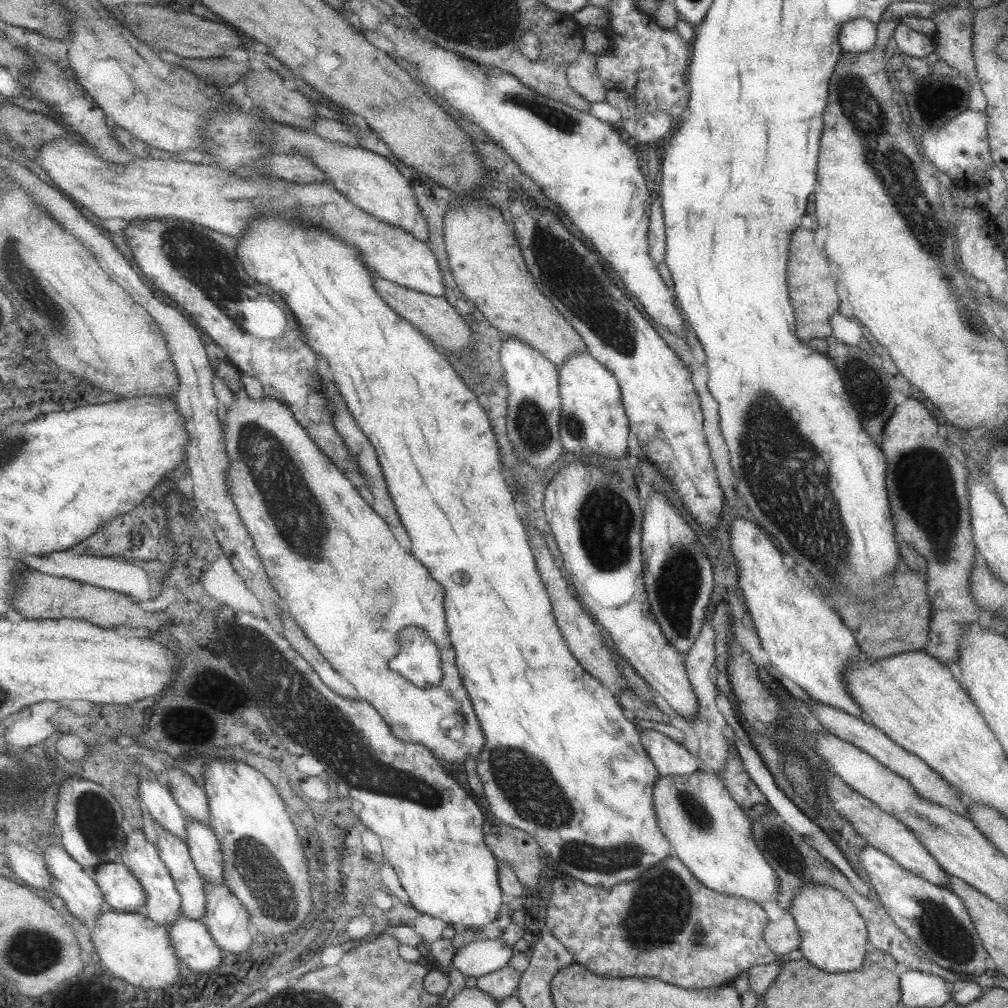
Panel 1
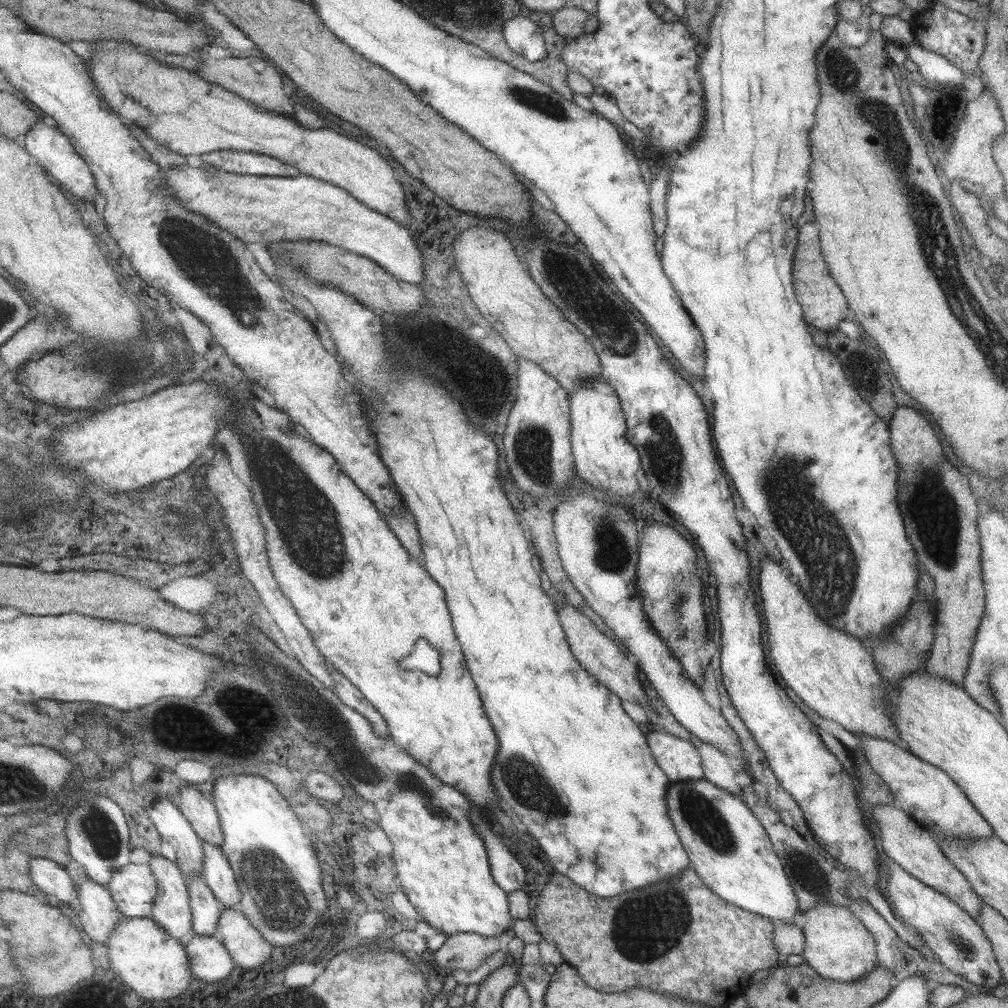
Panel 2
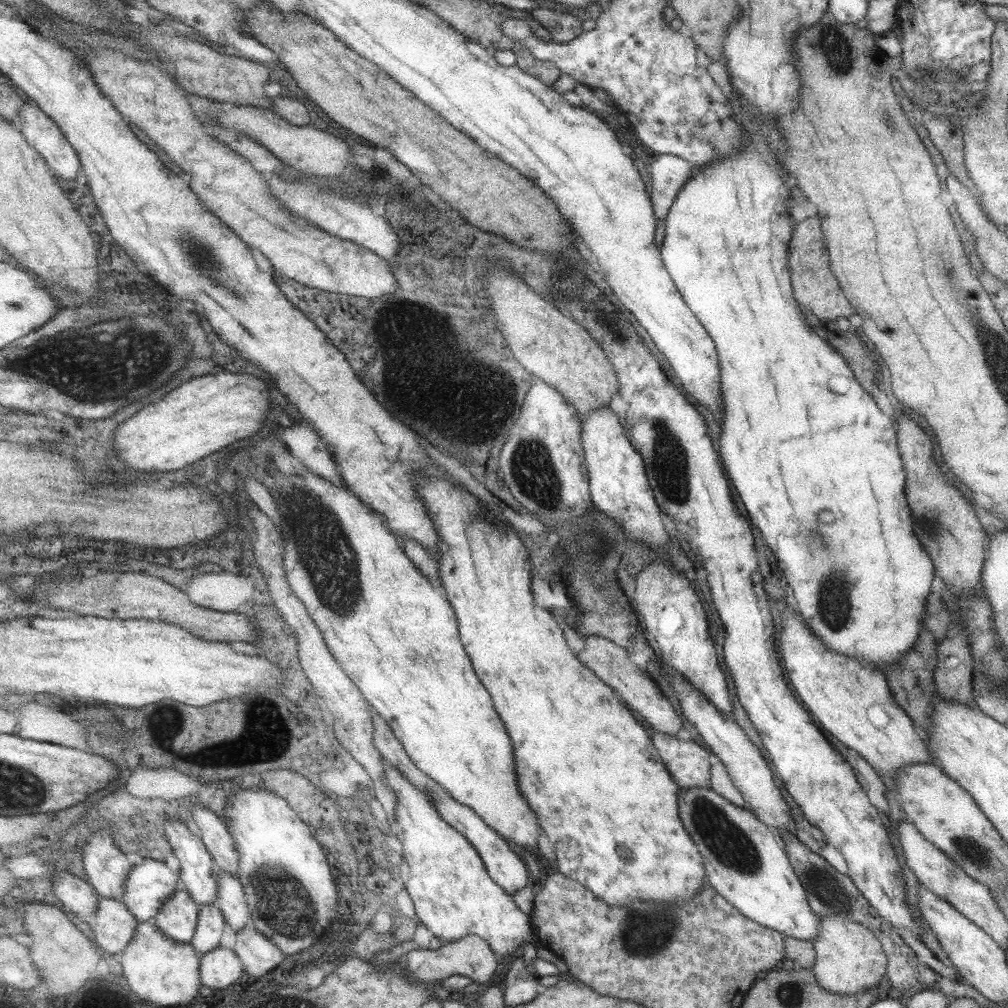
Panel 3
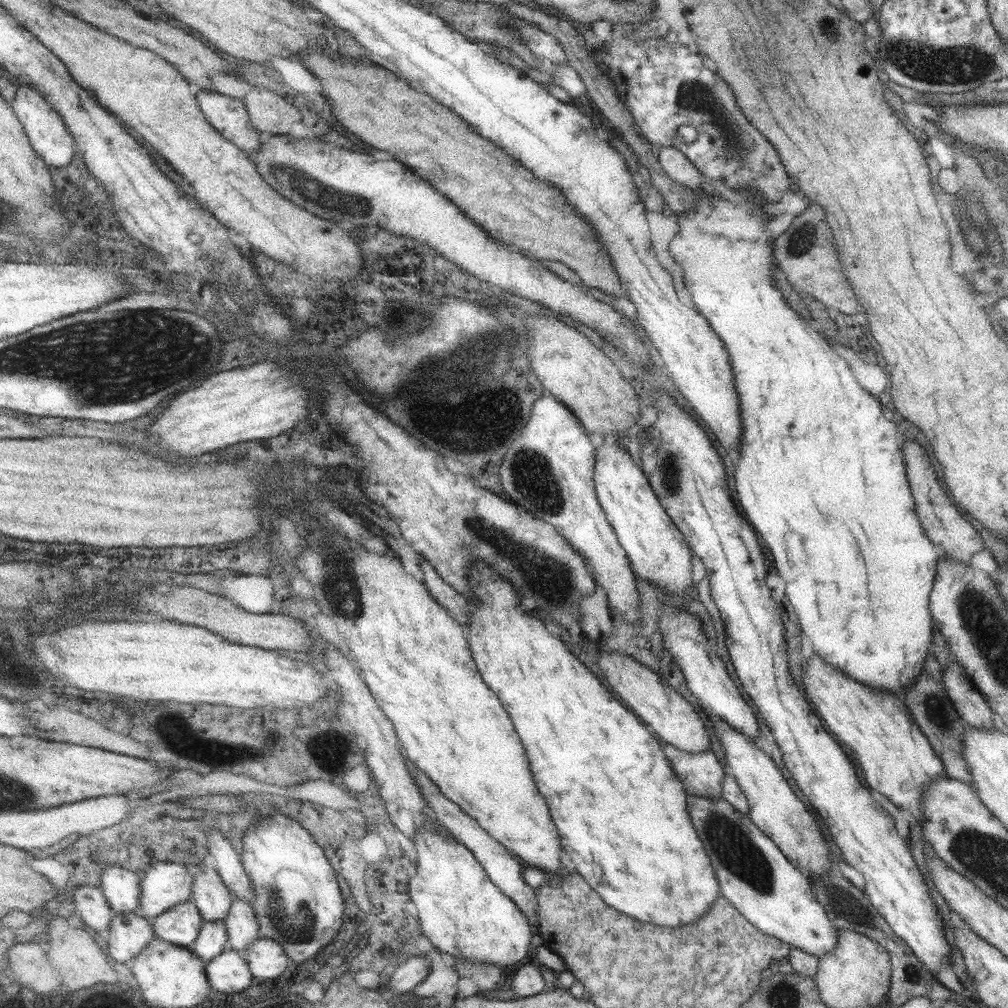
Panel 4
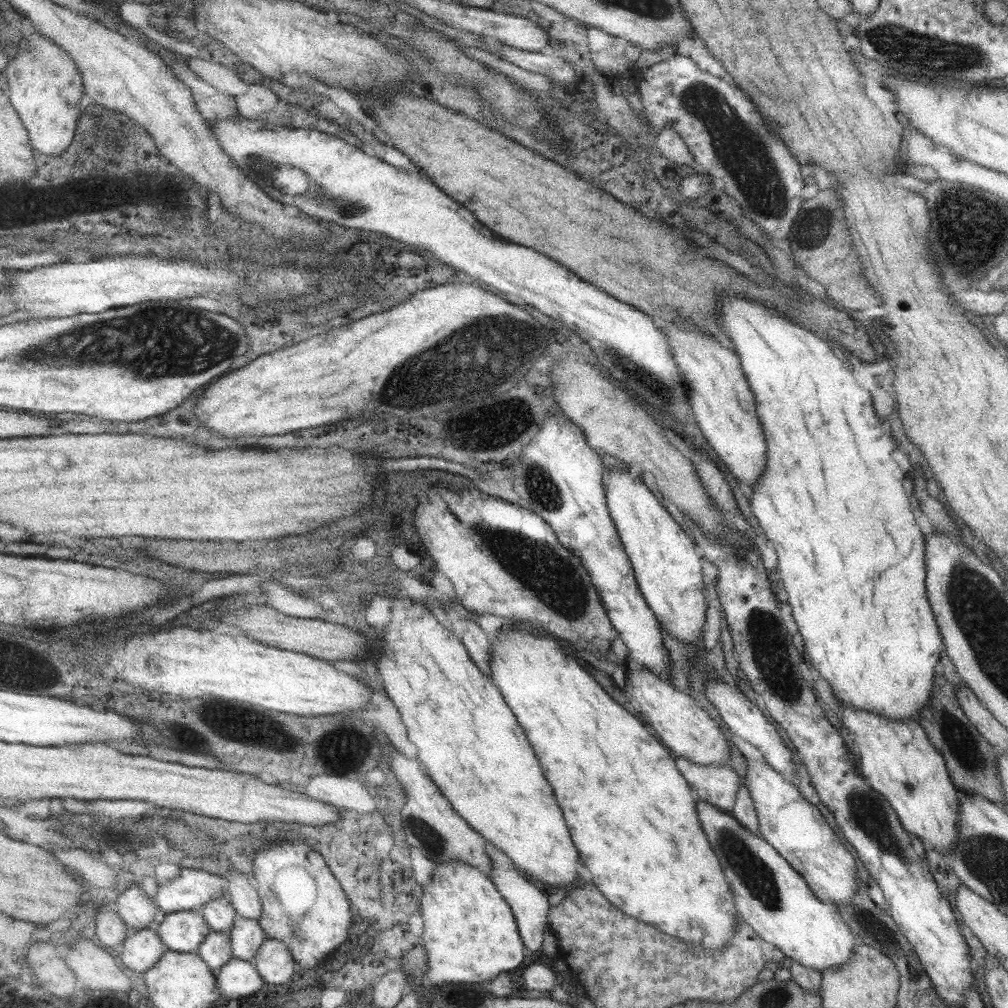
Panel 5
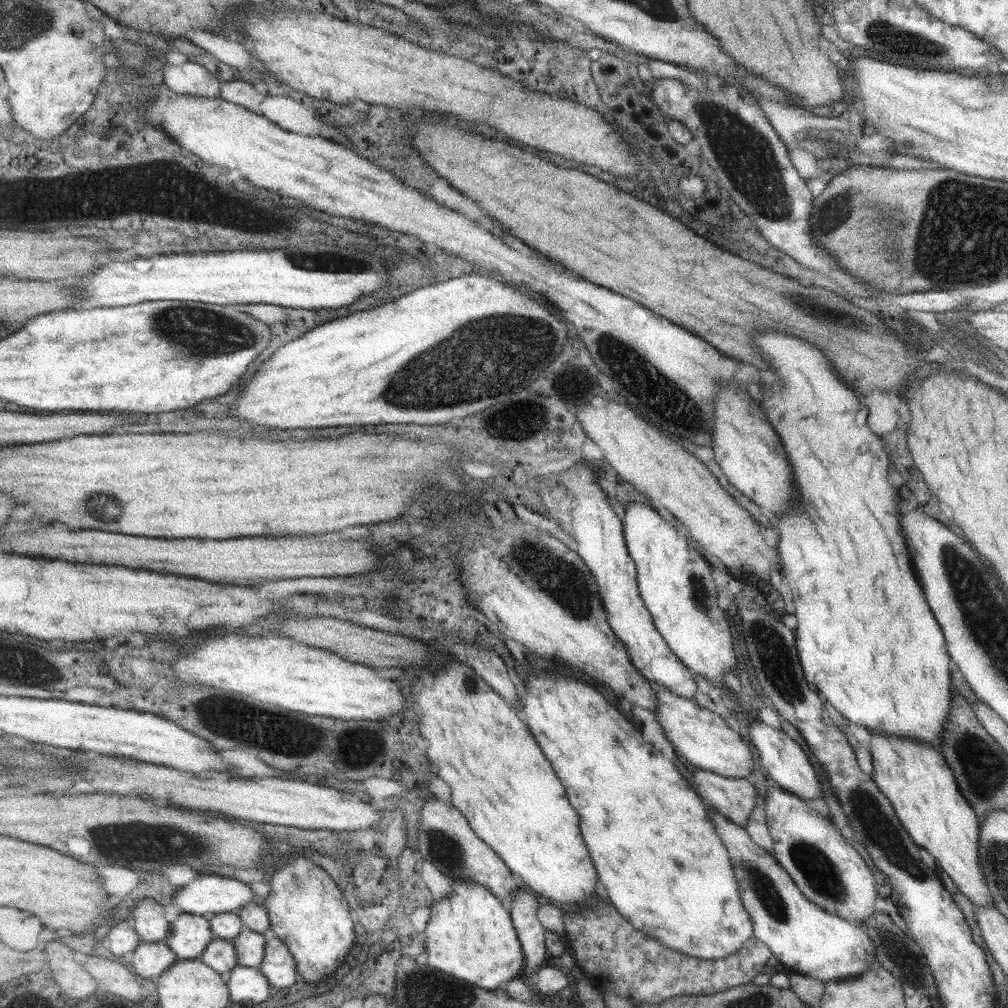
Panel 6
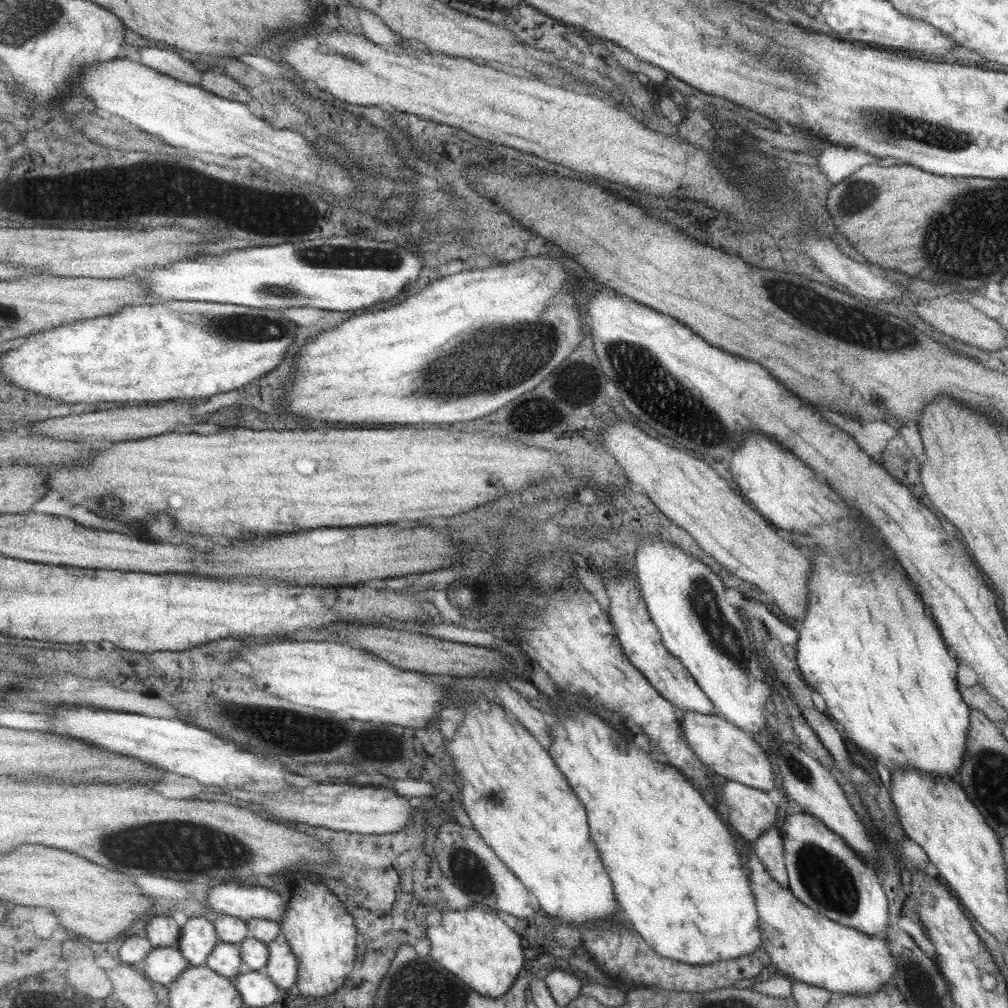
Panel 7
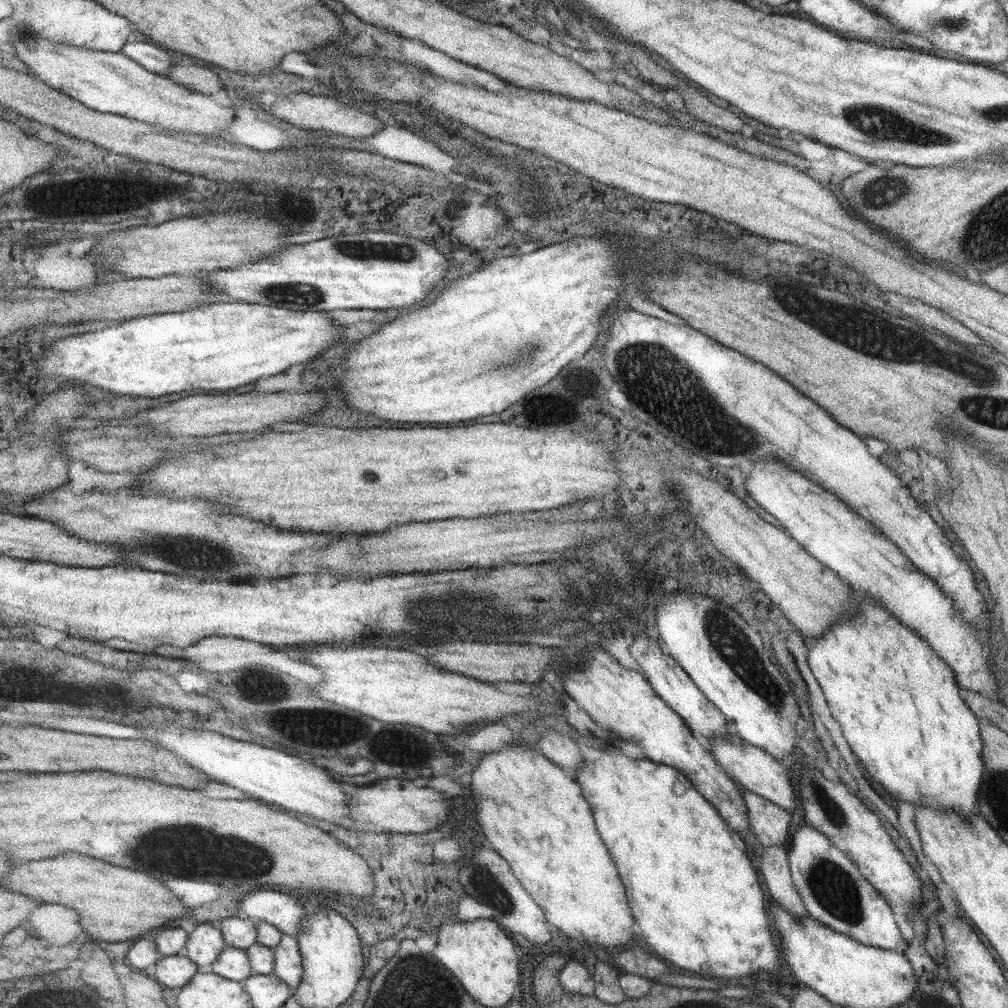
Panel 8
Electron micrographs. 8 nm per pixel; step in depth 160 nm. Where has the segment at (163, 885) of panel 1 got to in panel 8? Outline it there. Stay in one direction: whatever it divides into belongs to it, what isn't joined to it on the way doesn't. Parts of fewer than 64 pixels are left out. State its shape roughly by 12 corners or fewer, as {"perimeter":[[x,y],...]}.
{"perimeter":[[208,921],[195,924],[185,954],[213,965],[226,946],[224,932]]}

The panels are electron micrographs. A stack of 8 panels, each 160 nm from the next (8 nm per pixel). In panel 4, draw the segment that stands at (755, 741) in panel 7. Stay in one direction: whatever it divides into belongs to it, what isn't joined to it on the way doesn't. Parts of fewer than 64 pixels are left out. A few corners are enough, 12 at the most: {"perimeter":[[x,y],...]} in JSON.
{"perimeter":[[625,654],[597,666],[626,707],[683,752],[710,750],[693,706]]}

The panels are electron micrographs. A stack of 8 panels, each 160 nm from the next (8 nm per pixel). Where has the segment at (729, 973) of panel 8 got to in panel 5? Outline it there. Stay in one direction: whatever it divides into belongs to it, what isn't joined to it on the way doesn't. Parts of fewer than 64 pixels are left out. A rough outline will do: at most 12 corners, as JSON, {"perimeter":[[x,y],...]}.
{"perimeter":[[552,637],[493,684],[615,908],[721,950],[737,912],[673,753]]}

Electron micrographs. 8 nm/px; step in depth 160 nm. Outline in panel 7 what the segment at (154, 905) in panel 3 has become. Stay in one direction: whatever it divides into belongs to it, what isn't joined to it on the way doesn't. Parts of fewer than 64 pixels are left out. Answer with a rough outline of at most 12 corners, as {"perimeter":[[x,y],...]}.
{"perimeter":[[261,884],[211,888],[218,916],[279,923],[289,902]]}

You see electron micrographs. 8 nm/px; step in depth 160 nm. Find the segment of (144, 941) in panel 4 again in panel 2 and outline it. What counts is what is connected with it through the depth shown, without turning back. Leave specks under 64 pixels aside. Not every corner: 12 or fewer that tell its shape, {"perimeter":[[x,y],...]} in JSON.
{"perimeter":[[76,880],[75,919],[100,948],[123,914],[107,885]]}

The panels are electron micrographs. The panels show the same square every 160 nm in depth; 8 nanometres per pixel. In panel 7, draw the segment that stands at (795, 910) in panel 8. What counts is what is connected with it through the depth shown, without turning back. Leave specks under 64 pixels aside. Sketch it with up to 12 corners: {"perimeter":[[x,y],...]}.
{"perimeter":[[772,826],[751,842],[758,861],[788,888],[781,835]]}

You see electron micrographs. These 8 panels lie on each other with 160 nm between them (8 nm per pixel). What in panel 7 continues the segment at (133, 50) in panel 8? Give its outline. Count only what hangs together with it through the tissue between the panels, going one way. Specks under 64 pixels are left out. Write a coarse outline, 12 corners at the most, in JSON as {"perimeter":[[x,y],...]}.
{"perimeter":[[140,48],[140,63],[200,84],[203,72],[173,50]]}

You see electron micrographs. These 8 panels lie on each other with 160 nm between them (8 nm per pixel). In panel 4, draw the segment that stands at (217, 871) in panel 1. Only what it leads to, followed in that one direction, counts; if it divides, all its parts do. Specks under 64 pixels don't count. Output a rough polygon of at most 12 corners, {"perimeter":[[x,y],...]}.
{"perimeter":[[238,896],[225,922],[244,954],[261,937],[254,906]]}

